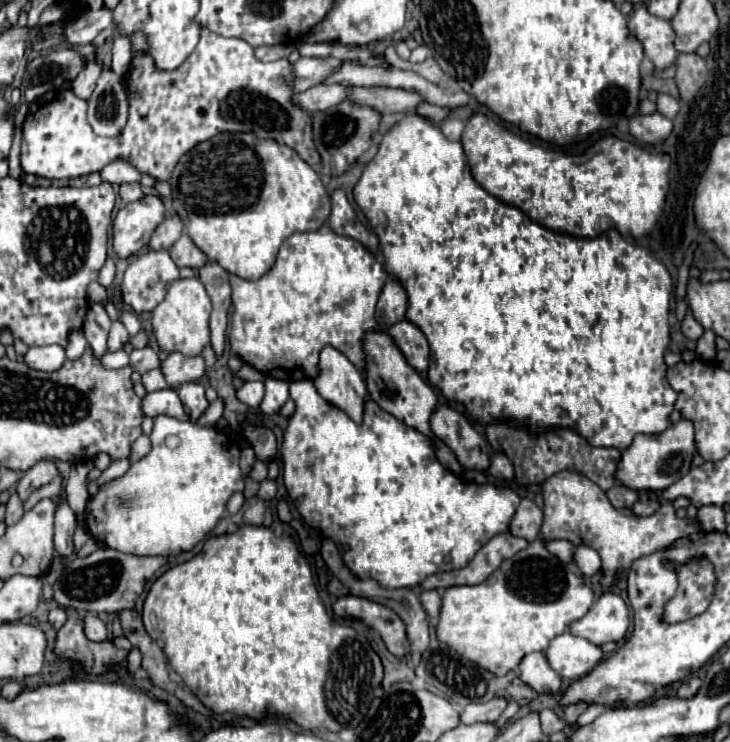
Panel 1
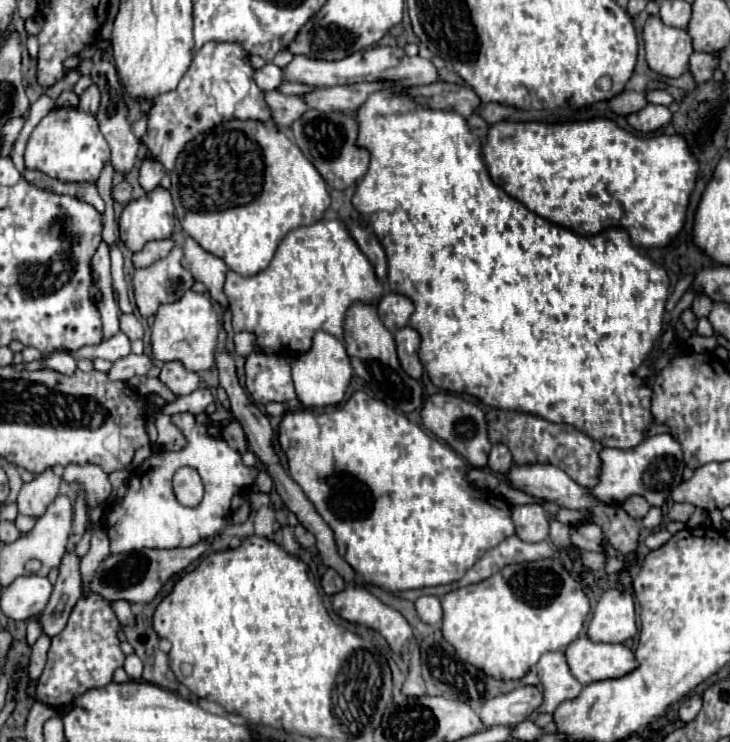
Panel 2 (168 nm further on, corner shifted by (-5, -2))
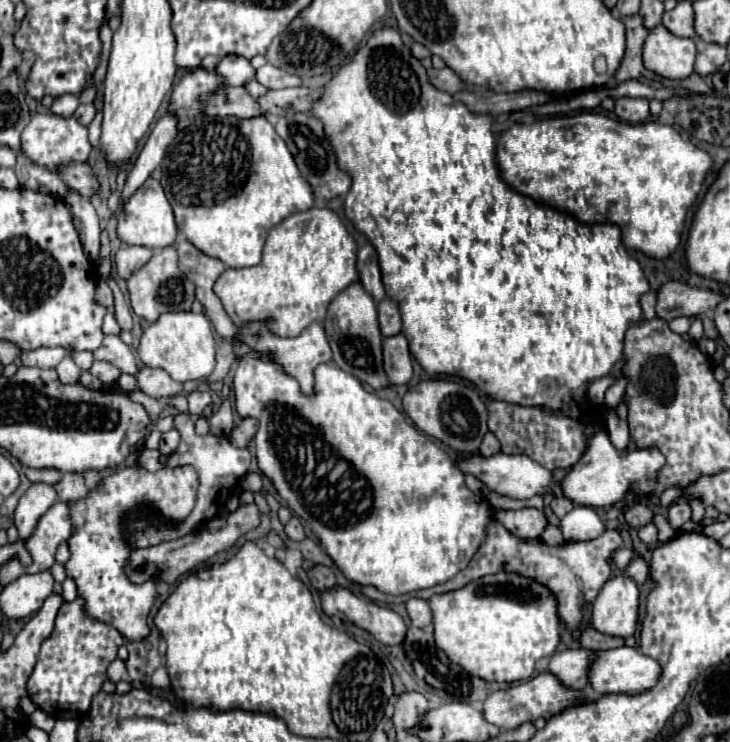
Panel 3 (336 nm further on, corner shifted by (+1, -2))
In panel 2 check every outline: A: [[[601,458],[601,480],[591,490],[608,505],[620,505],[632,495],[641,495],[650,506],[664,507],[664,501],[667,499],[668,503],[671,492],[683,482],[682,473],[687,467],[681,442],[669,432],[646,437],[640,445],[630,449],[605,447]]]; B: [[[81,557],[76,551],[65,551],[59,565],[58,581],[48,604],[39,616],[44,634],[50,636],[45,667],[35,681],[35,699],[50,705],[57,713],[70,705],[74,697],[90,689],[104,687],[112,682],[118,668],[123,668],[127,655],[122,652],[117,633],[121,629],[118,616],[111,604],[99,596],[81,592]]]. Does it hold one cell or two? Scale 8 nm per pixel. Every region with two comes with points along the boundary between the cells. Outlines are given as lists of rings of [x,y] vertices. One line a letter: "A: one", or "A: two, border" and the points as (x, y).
A: one
B: two, border (84, 593), (73, 606), (63, 628), (51, 638)

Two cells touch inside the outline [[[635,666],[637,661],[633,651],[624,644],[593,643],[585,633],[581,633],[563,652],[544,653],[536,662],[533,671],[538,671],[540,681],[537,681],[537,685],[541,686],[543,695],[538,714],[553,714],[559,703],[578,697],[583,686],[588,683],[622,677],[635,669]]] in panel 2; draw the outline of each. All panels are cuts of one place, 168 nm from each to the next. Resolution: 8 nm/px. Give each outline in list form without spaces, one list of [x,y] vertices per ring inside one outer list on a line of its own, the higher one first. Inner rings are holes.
[[[585,633],[569,643],[563,653],[570,673],[583,686],[622,677],[637,666],[633,651],[624,644],[593,643]]]
[[[556,651],[542,654],[540,660],[536,662],[533,671],[538,671],[540,681],[537,681],[537,685],[541,686],[543,695],[543,702],[538,708],[538,714],[553,714],[559,703],[578,697],[582,691],[583,685],[570,673],[570,668],[567,665],[566,656],[564,656],[563,652]]]

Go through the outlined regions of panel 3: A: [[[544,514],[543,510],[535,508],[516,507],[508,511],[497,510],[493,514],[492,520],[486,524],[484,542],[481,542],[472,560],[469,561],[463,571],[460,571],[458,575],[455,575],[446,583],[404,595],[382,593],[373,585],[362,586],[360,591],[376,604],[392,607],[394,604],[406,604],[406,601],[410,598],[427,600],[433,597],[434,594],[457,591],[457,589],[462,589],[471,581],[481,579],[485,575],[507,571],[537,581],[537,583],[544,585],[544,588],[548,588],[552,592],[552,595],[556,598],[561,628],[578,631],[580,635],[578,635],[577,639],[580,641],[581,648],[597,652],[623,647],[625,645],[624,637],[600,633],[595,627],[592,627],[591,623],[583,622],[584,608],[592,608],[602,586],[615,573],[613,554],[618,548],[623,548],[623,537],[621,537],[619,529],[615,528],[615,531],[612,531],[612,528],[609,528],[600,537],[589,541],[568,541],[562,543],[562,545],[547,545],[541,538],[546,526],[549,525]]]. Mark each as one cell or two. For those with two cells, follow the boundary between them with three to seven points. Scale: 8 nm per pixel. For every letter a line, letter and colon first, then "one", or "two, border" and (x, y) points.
A: two, border (493, 518), (510, 532), (521, 538), (540, 538)

